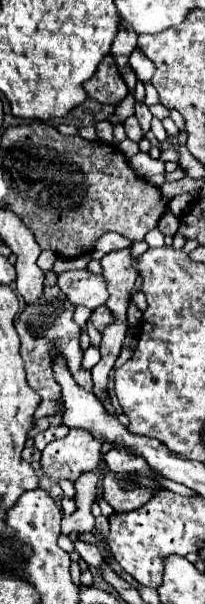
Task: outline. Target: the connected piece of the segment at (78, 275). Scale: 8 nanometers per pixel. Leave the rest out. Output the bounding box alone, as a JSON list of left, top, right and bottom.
[57,269,107,309]

